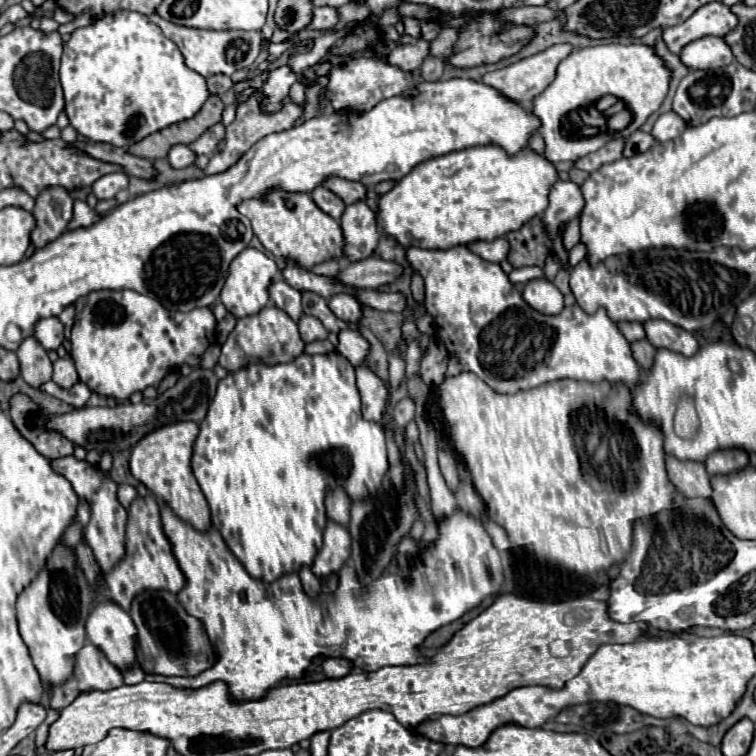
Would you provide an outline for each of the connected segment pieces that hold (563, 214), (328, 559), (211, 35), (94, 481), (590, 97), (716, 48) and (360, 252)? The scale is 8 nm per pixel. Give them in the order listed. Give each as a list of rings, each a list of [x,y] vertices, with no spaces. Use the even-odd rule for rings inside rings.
[[[556,181],[550,189],[550,205],[544,211],[544,223],[550,239],[554,241],[554,253],[560,259],[560,265],[568,269],[568,253],[562,245],[562,237],[558,235],[560,225],[572,221],[584,209],[584,197],[580,185],[574,181]]]
[[[328,521],[322,535],[322,549],[318,551],[312,563],[312,571],[320,579],[328,577],[330,573],[338,573],[350,557],[350,547],[352,547],[352,537],[348,529],[344,525]]]
[[[152,15],[152,21],[162,29],[162,33],[178,45],[178,49],[184,55],[184,61],[190,69],[200,73],[202,77],[212,77],[218,73],[232,75],[238,69],[250,67],[258,53],[260,53],[260,31],[212,31],[212,29],[194,29],[194,27],[184,27],[176,25],[172,21],[166,21],[158,15]]]
[[[74,455],[52,459],[50,465],[52,465],[52,469],[58,475],[66,477],[72,483],[72,489],[78,495],[78,499],[86,501],[90,505],[90,521],[84,527],[82,541],[92,549],[94,559],[100,565],[100,571],[108,573],[126,555],[124,537],[126,537],[126,519],[128,519],[128,513],[126,513],[126,509],[118,501],[118,495],[116,495],[118,485],[98,465],[92,465],[88,461],[78,461]]]
[[[598,45],[572,51],[564,61],[560,61],[556,69],[554,81],[532,101],[532,115],[540,119],[538,133],[544,139],[544,155],[552,163],[560,161],[576,161],[592,151],[598,151],[614,137],[630,137],[638,131],[650,113],[658,111],[662,105],[670,83],[670,71],[664,67],[662,59],[654,53],[654,49],[646,45]],[[604,95],[614,95],[626,103],[632,113],[632,123],[618,133],[600,133],[596,137],[578,137],[564,133],[564,119],[570,111],[578,107],[596,103]]]
[[[708,35],[684,45],[680,51],[680,61],[688,69],[718,69],[730,65],[734,61],[734,55],[724,39]]]
[[[358,201],[346,207],[340,223],[346,237],[346,259],[360,261],[372,257],[380,239],[376,227],[376,213],[364,201]]]

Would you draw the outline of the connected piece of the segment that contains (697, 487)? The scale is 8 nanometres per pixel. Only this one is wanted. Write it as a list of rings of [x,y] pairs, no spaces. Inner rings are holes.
[[[666,455],[666,471],[670,481],[684,497],[710,497],[710,475],[704,463],[678,461],[674,455]]]

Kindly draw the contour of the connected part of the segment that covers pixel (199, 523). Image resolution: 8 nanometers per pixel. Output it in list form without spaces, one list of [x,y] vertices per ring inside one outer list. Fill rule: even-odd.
[[[180,421],[180,423],[164,425],[156,431],[148,433],[132,449],[130,471],[138,481],[142,481],[148,487],[150,493],[154,493],[158,499],[166,501],[180,519],[184,519],[198,531],[206,531],[210,527],[210,509],[208,509],[208,503],[200,491],[200,485],[192,473],[192,467],[190,467],[192,447],[194,447],[198,431],[200,431],[198,423]]]

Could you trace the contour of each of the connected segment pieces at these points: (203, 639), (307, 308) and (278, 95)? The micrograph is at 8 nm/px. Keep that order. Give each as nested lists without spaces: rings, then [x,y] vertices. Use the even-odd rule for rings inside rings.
[[[142,591],[134,597],[130,605],[130,617],[138,629],[136,633],[136,661],[146,673],[160,673],[160,675],[198,675],[200,671],[208,669],[214,663],[214,651],[210,649],[210,641],[206,633],[202,633],[202,625],[198,625],[198,619],[190,617],[182,605],[178,605],[178,599],[170,591]]]
[[[302,291],[302,307],[304,307],[304,313],[306,315],[312,315],[316,319],[322,321],[322,325],[326,327],[326,331],[342,331],[342,329],[356,329],[358,323],[344,323],[344,321],[338,321],[334,317],[334,313],[330,311],[328,307],[328,301],[318,295],[318,293],[312,293],[312,291]]]
[[[288,65],[272,69],[268,75],[268,81],[260,89],[260,93],[264,95],[262,109],[264,111],[276,111],[278,105],[282,103],[282,99],[288,97],[288,89],[294,81],[298,81],[298,75],[294,75],[294,71]]]

